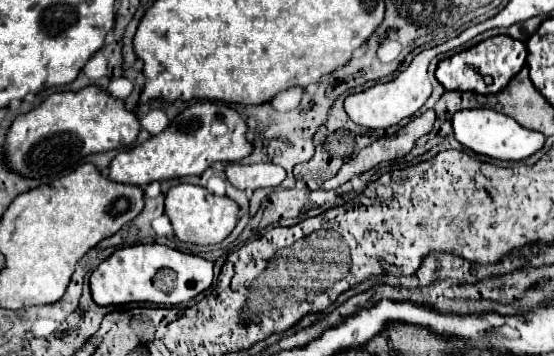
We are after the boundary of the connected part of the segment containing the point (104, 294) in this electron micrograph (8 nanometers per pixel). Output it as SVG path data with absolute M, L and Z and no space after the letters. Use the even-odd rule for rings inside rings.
M131 245L117 249L91 273L91 295L99 305L155 303L181 305L209 289L213 283L213 263L165 245Z

